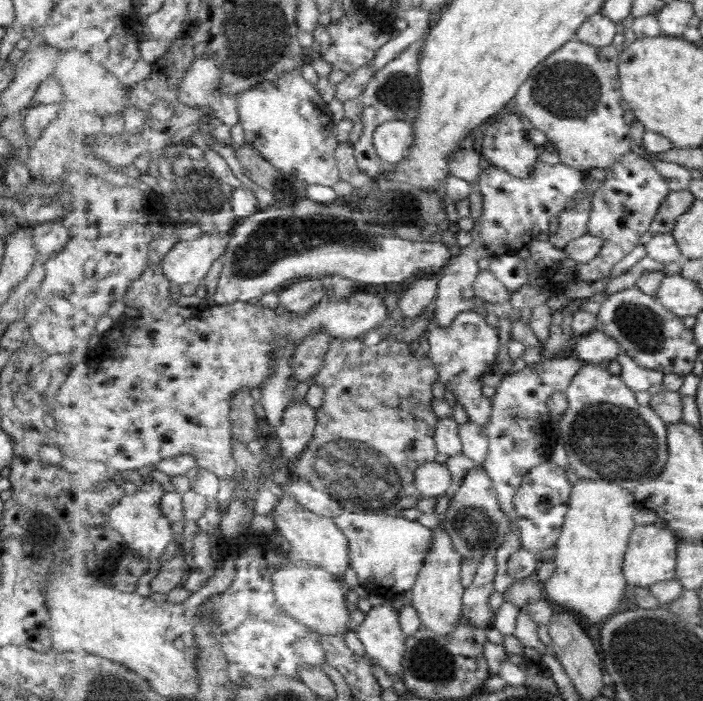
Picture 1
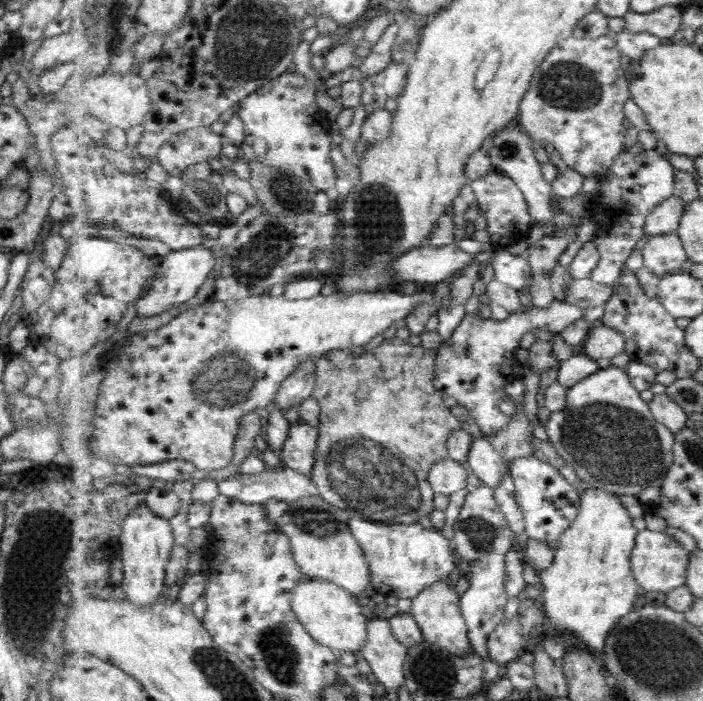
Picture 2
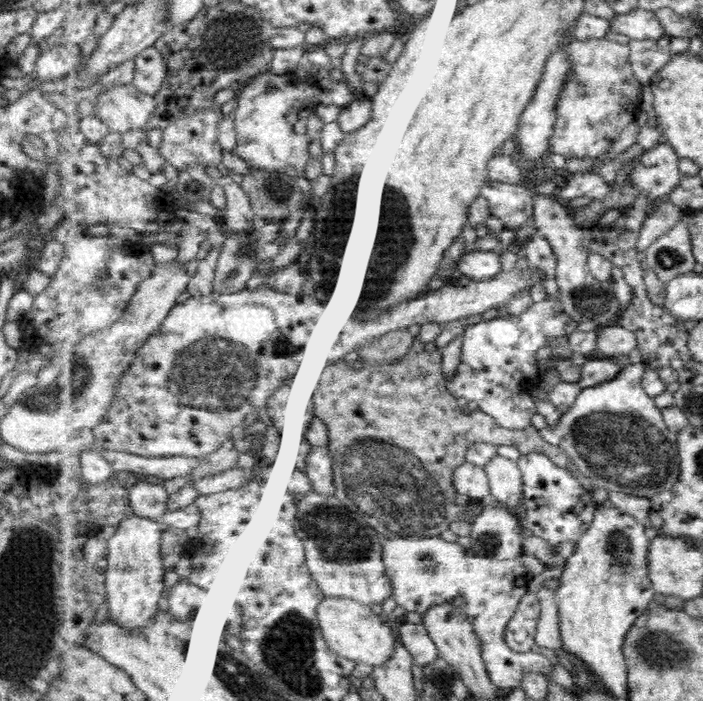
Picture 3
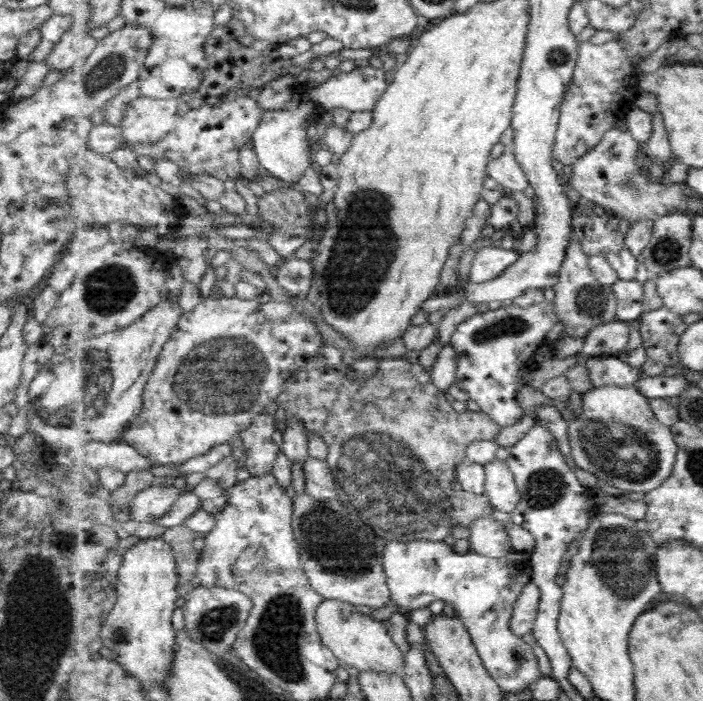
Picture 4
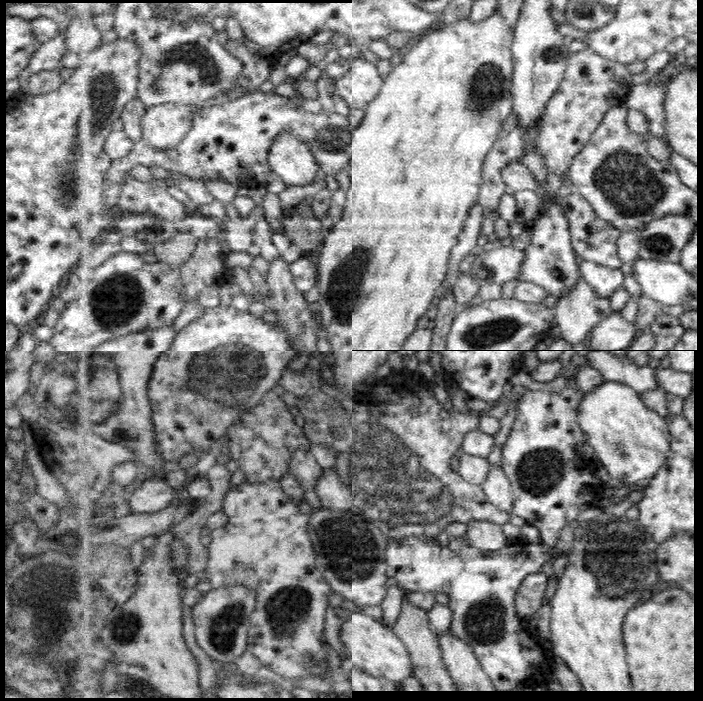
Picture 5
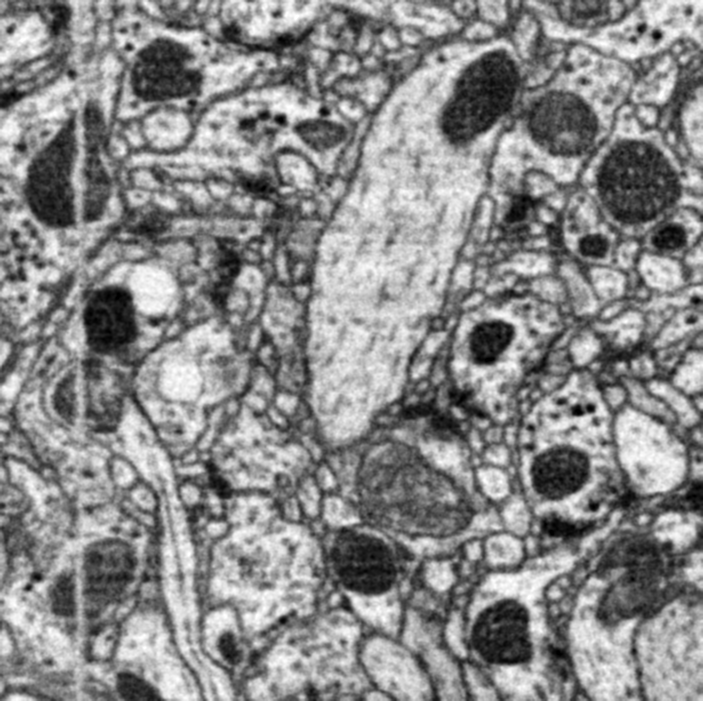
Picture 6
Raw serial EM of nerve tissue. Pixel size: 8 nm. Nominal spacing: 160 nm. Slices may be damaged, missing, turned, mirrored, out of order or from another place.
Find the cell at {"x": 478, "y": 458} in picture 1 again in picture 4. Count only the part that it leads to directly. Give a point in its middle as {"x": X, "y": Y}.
{"x": 502, "y": 489}

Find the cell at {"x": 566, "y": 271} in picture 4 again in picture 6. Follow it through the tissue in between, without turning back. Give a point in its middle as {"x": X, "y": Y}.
{"x": 585, "y": 347}

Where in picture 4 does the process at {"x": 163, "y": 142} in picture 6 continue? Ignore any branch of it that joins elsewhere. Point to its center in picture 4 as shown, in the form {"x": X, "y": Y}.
{"x": 148, "y": 121}

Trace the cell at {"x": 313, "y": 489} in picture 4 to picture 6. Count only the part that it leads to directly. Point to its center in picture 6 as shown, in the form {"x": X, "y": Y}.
{"x": 339, "y": 514}

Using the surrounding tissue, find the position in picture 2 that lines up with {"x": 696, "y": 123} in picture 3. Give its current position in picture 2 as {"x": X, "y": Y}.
{"x": 688, "y": 119}

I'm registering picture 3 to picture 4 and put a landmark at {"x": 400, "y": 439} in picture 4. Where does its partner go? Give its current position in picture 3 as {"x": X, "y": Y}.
{"x": 411, "y": 443}

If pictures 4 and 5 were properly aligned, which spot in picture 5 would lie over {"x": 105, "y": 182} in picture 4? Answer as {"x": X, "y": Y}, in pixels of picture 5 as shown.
{"x": 110, "y": 184}

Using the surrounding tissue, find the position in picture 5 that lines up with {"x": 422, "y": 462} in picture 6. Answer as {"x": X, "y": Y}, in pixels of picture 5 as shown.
{"x": 412, "y": 452}

